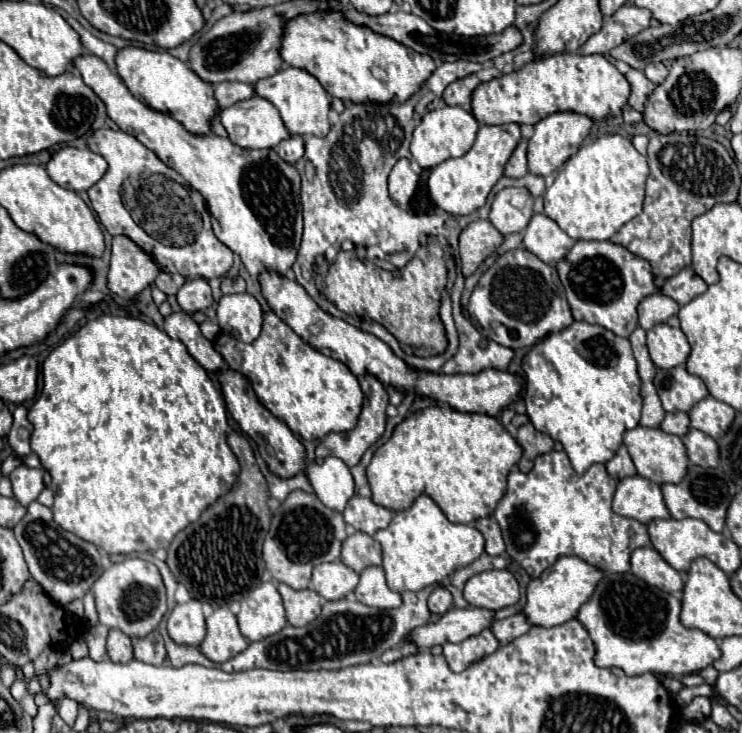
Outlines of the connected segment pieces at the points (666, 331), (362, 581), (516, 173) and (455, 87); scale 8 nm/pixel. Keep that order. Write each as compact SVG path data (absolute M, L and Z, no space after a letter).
M657 324L647 330L647 348L653 364L665 370L685 364L691 352L681 328L671 328L669 324Z
M369 566L359 574L355 598L373 608L399 608L401 594L389 590L385 574L377 566Z
M523 138L515 152L511 154L509 162L505 164L505 176L509 178L523 178L529 172L527 168L527 140Z
M467 76L463 80L455 80L443 92L445 104L449 104L449 106L465 106L467 108L469 102L471 102L471 92L475 90L477 84L481 84L481 82L475 76Z

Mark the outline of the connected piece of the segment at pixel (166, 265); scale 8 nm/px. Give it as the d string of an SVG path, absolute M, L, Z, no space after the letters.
M111 128L95 130L87 138L87 146L93 152L101 154L109 164L105 176L97 184L93 184L87 190L87 194L93 210L97 212L101 224L111 236L117 234L129 236L135 244L139 244L139 248L143 248L161 266L163 272L179 272L187 278L205 278L205 280L219 278L229 272L229 268L233 266L233 252L213 234L211 214L205 206L203 196L195 188L191 188L181 174L177 174L173 168L163 164L155 156L155 152L145 148L137 138L121 130L111 130Z

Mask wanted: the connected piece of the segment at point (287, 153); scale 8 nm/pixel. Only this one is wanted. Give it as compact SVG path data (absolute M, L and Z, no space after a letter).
M291 134L291 138L283 140L283 142L277 146L277 152L279 152L279 156L283 156L283 160L287 160L289 164L295 164L295 162L303 156L303 152L305 152L303 138Z

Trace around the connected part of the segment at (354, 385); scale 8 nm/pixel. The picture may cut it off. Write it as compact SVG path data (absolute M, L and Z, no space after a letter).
M273 312L265 314L263 330L255 342L245 344L233 336L219 334L213 344L231 370L249 378L263 406L285 420L291 432L303 440L321 440L329 432L347 432L357 424L363 406L363 392L357 378L343 362L327 358L303 342Z

